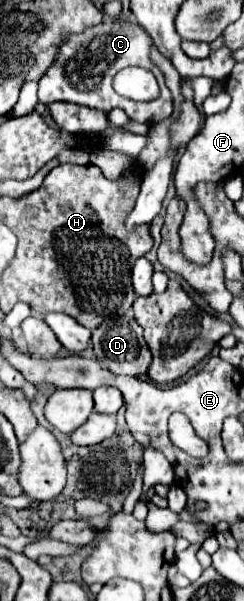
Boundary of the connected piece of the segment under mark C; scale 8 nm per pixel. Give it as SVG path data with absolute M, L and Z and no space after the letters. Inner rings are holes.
M105 16L101 24L91 26L81 34L73 34L63 44L59 44L55 62L39 80L39 102L41 104L71 102L71 104L79 104L103 112L109 112L113 108L123 108L127 116L135 122L145 122L149 126L163 122L173 112L173 100L169 88L165 86L163 74L149 60L149 50L151 50L151 38L135 20L127 20L123 16L119 18ZM127 66L139 66L151 70L159 82L161 96L153 102L131 102L123 96L117 96L117 92L111 86L113 76Z

